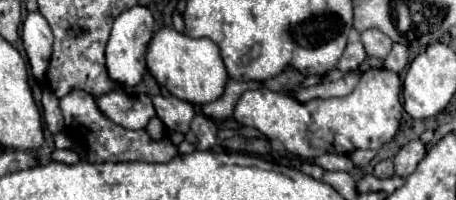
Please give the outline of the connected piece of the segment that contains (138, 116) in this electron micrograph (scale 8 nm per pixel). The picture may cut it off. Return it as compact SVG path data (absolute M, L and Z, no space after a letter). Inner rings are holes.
M114 90L100 96L98 106L112 122L130 130L146 128L150 118L156 116L148 94L126 94L124 90Z

